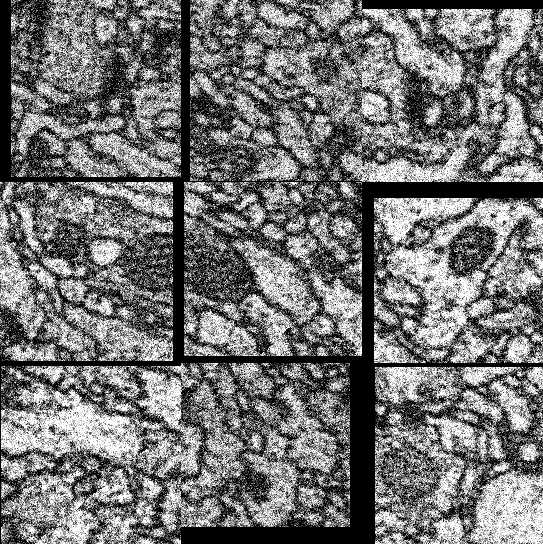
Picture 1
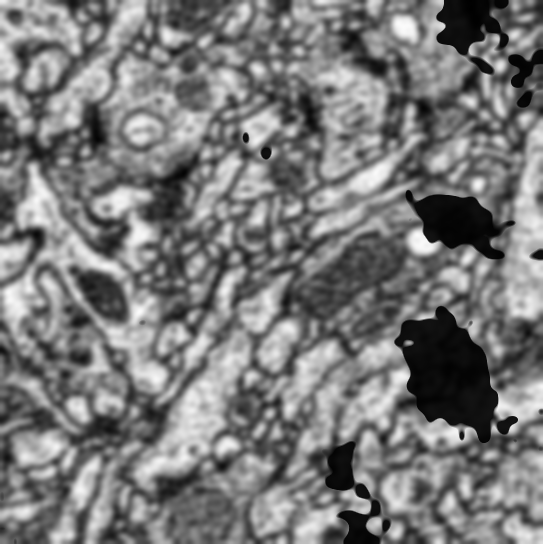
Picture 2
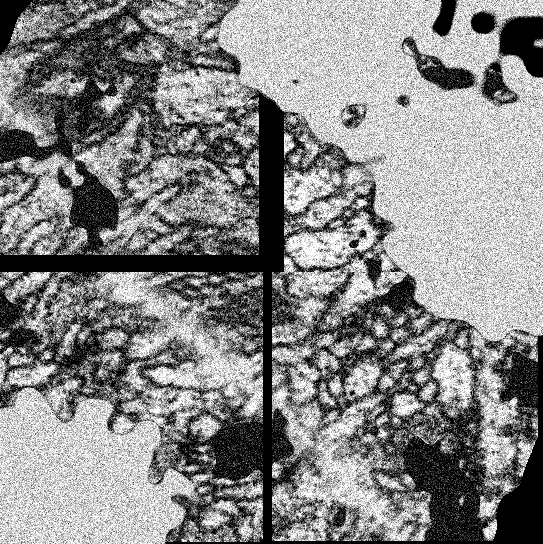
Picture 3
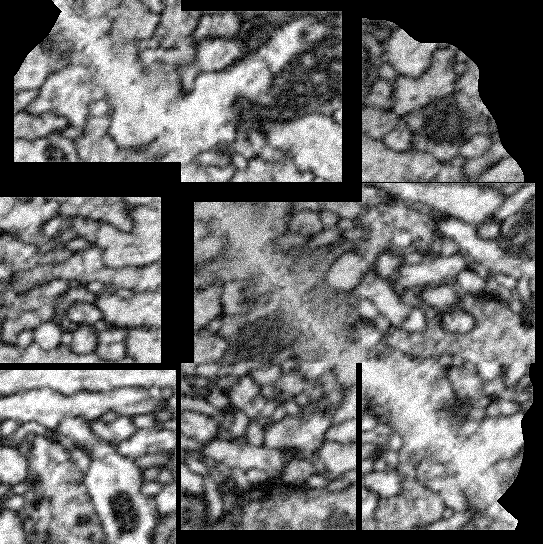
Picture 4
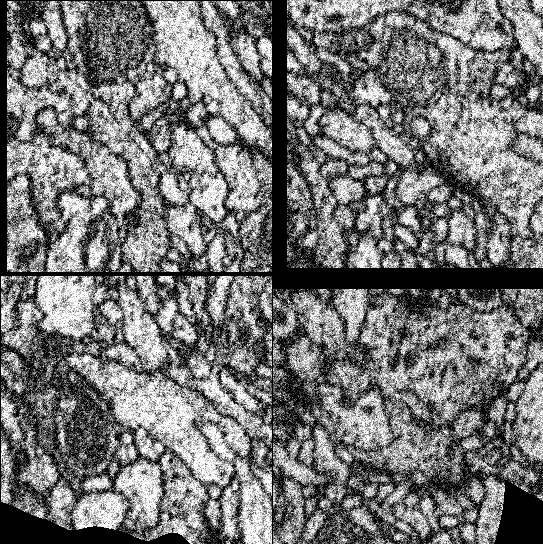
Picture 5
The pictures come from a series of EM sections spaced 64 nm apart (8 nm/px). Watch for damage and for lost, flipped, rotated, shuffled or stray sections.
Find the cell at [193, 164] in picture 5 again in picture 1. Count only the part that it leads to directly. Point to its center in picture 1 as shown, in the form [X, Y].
[232, 337]

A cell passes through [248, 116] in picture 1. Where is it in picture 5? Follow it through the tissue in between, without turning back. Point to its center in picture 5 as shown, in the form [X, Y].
[460, 233]

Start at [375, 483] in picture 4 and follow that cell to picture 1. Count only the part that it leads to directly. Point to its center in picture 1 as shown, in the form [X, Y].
[249, 52]

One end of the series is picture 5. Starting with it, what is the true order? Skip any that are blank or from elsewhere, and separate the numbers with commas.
5, 3, 4, 2, 1

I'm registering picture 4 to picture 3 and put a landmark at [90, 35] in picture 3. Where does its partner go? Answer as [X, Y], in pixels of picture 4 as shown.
[243, 19]

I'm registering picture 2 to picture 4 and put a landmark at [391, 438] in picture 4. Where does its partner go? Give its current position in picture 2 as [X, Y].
[294, 94]

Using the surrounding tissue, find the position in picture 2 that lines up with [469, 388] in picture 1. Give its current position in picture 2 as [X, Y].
[130, 446]

